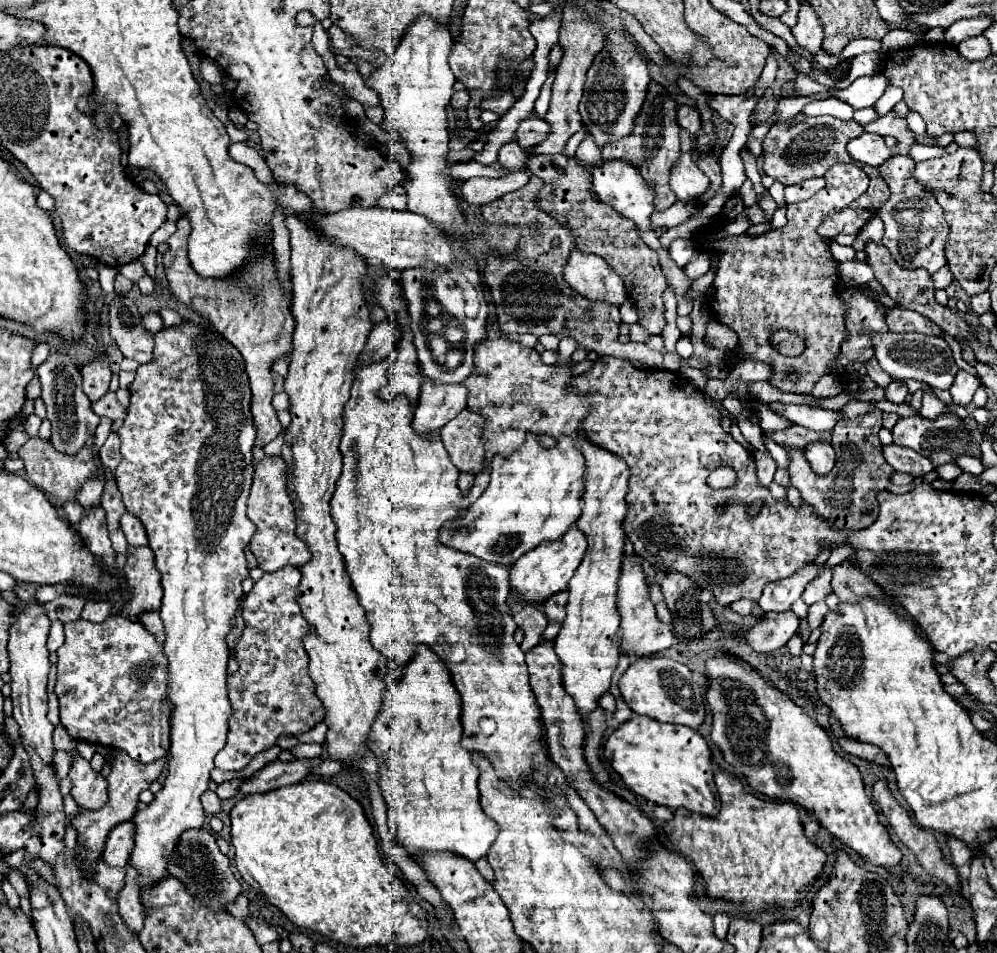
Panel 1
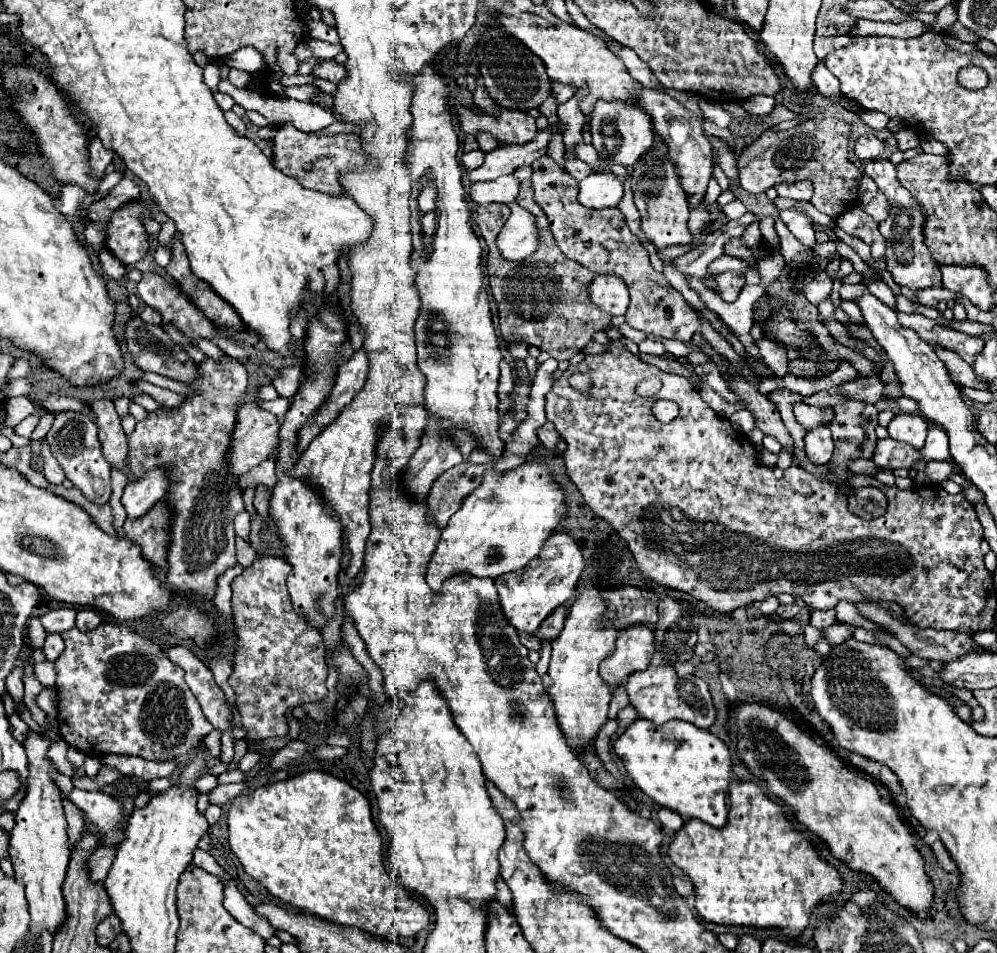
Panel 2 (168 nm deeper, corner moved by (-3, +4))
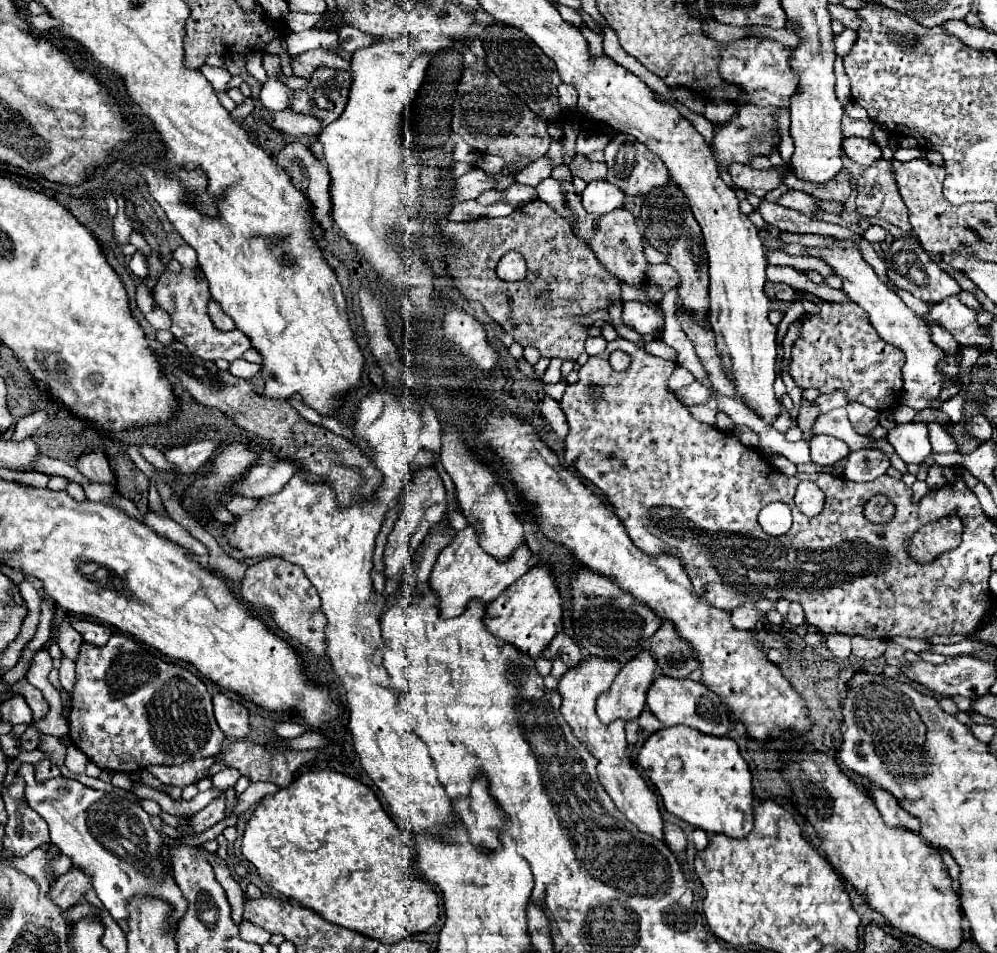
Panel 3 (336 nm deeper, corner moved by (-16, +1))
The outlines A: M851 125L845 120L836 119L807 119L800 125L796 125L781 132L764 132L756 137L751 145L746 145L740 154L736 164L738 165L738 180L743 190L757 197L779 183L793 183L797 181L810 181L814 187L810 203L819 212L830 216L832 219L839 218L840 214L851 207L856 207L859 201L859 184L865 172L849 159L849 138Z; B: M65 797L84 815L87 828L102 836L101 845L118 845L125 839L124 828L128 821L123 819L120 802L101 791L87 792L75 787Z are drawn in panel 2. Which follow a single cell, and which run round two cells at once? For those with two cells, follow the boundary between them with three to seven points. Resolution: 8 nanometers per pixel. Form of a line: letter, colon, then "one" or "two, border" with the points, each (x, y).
A: one
B: one

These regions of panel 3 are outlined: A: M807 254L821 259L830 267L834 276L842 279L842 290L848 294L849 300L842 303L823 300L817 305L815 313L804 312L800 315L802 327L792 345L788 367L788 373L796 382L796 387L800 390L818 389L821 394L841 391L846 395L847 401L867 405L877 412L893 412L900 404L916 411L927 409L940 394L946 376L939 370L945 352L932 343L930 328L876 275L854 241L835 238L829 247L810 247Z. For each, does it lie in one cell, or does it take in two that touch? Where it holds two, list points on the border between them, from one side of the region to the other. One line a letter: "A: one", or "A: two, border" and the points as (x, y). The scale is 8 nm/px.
A: two, border (849, 300), (855, 302), (867, 314), (871, 326), (885, 340), (903, 353), (901, 403)

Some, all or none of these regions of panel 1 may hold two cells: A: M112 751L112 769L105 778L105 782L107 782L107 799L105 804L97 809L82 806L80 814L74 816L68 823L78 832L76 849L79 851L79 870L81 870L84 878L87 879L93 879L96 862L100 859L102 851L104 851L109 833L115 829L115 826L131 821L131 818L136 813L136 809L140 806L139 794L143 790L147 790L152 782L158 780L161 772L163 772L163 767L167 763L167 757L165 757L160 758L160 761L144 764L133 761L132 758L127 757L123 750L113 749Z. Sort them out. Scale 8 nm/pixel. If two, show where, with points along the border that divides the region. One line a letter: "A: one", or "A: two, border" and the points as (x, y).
A: one

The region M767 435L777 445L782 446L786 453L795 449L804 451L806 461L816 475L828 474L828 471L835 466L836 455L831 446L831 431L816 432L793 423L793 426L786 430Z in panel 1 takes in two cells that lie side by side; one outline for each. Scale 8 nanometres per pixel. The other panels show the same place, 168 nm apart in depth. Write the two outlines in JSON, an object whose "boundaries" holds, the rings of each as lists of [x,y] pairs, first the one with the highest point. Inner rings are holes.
{"boundaries":[[[[795,423],[790,428],[786,428],[786,430],[767,433],[767,435],[777,445],[782,446],[786,450],[786,453],[795,449],[804,451],[804,447],[809,442],[817,442],[817,440],[824,440],[831,443],[831,431],[816,432]]],[[[828,441],[809,442],[804,447],[804,456],[806,461],[809,462],[809,467],[814,470],[816,475],[828,474],[828,471],[835,466],[836,455]]]]}

